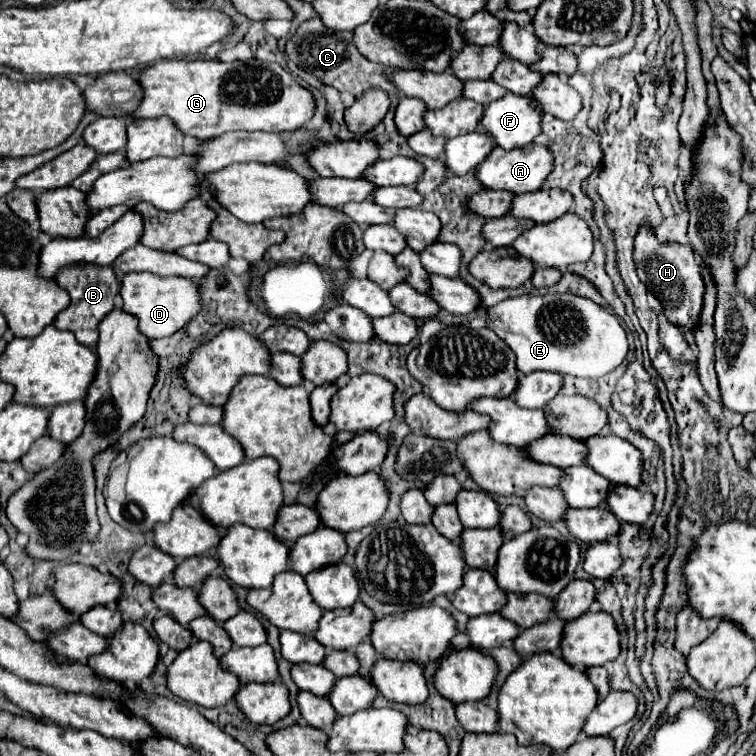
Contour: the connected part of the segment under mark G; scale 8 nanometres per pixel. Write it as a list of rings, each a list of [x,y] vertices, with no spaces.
[[[164,59],[164,61],[158,61],[154,65],[148,65],[140,71],[138,75],[138,83],[144,91],[144,97],[138,105],[138,109],[130,115],[132,119],[148,119],[148,117],[158,117],[158,115],[166,115],[174,121],[174,125],[184,133],[184,135],[192,135],[200,141],[204,139],[210,139],[210,137],[216,137],[216,135],[222,135],[226,131],[294,131],[298,127],[302,127],[314,113],[314,97],[310,95],[310,91],[302,89],[288,71],[284,71],[278,63],[268,63],[268,61],[258,61],[258,59],[252,59],[248,63],[244,61],[232,61],[232,63],[220,63],[220,61],[206,61],[206,59],[194,59],[194,61],[186,61],[186,59]]]

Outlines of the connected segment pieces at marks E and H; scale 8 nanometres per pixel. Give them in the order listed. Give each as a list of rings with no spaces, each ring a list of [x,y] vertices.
[[[572,293],[520,295],[488,307],[486,325],[516,353],[520,373],[554,371],[574,377],[602,377],[616,369],[626,353],[628,341],[620,321],[602,305]]]
[[[642,223],[634,239],[634,263],[640,281],[664,305],[664,315],[670,319],[670,323],[686,325],[690,329],[696,327],[696,315],[700,315],[702,297],[704,297],[704,283],[692,247],[670,241],[658,243],[652,227],[648,223]]]

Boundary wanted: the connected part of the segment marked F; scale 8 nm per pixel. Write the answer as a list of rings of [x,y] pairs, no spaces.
[[[506,93],[504,97],[492,101],[480,119],[480,127],[492,135],[494,143],[502,147],[504,151],[526,147],[532,143],[532,139],[540,133],[540,111],[530,105],[530,99],[526,95],[512,95]]]

